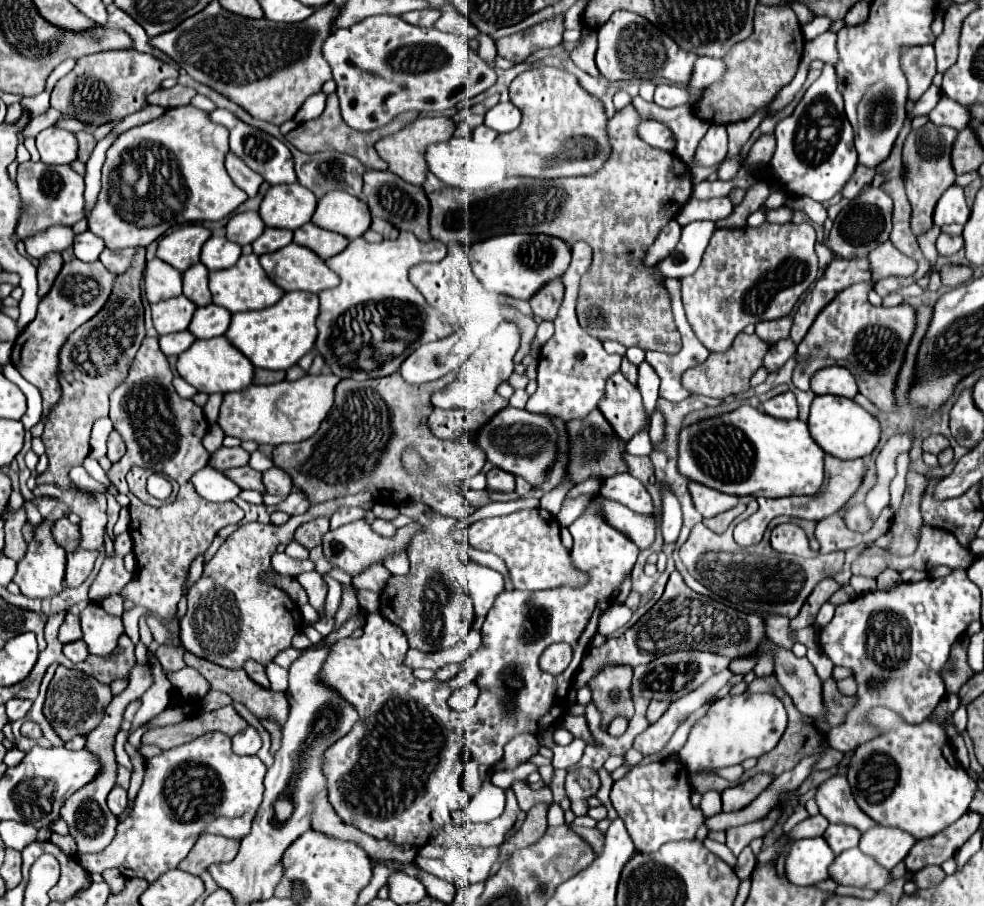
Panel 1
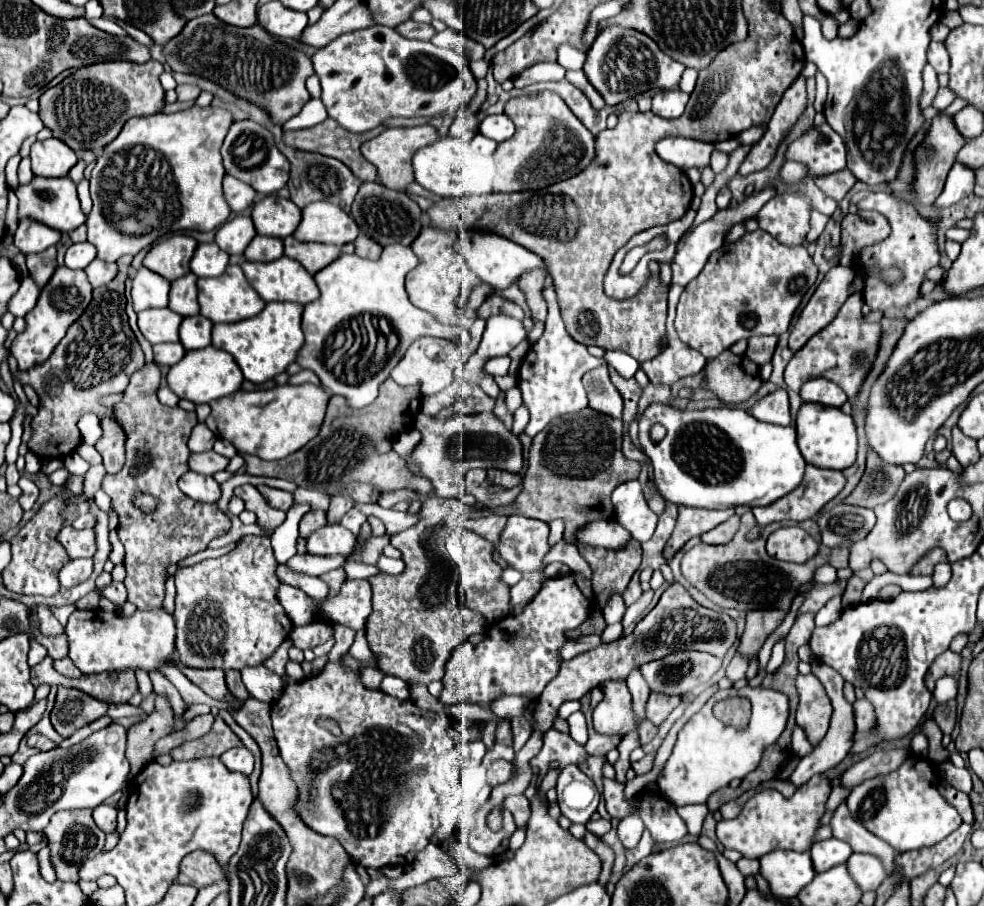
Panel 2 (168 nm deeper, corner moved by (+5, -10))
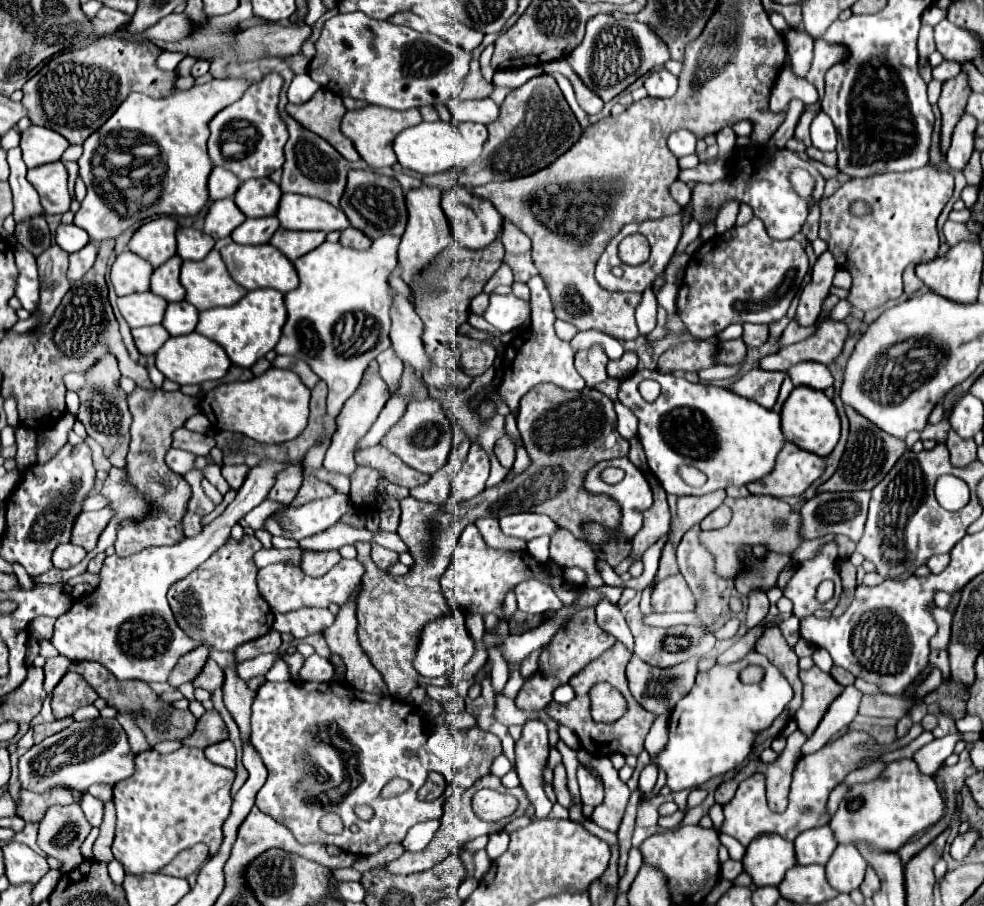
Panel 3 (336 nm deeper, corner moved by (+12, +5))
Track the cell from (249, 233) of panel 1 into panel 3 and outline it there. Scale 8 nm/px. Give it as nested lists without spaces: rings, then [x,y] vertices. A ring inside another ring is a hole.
[[[222,198],[222,200],[212,202],[212,206],[208,208],[206,222],[204,222],[204,232],[208,236],[212,236],[214,240],[226,238],[244,220],[246,220],[246,216],[240,212],[240,208],[234,204],[234,200],[232,198]]]

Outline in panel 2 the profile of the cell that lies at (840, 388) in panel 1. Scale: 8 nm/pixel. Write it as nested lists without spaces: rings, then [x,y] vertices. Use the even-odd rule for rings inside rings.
[[[809,379],[809,383],[801,387],[801,399],[827,407],[841,407],[847,401],[847,395],[837,383],[829,379]]]

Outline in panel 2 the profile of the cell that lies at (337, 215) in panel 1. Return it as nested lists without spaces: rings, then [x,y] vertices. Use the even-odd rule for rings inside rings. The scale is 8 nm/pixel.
[[[327,201],[309,203],[303,209],[303,219],[297,231],[293,233],[293,237],[301,241],[319,241],[339,247],[355,241],[357,235],[359,227],[355,219],[349,213],[345,213],[341,207]]]

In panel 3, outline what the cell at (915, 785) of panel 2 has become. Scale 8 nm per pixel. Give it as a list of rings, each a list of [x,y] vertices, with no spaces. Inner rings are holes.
[[[902,758],[890,762],[878,780],[852,786],[828,826],[836,834],[838,844],[866,842],[874,850],[896,852],[916,832],[932,826],[942,814],[944,802],[934,780],[922,774],[914,760]]]

